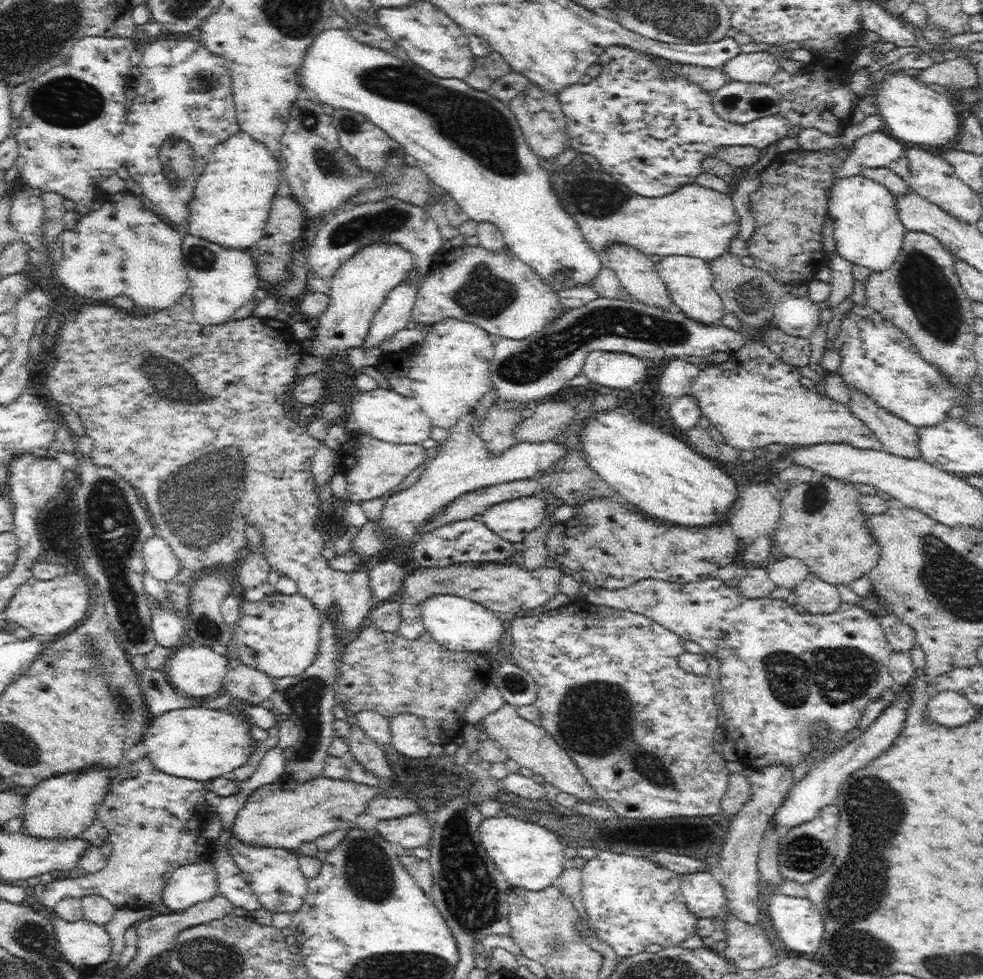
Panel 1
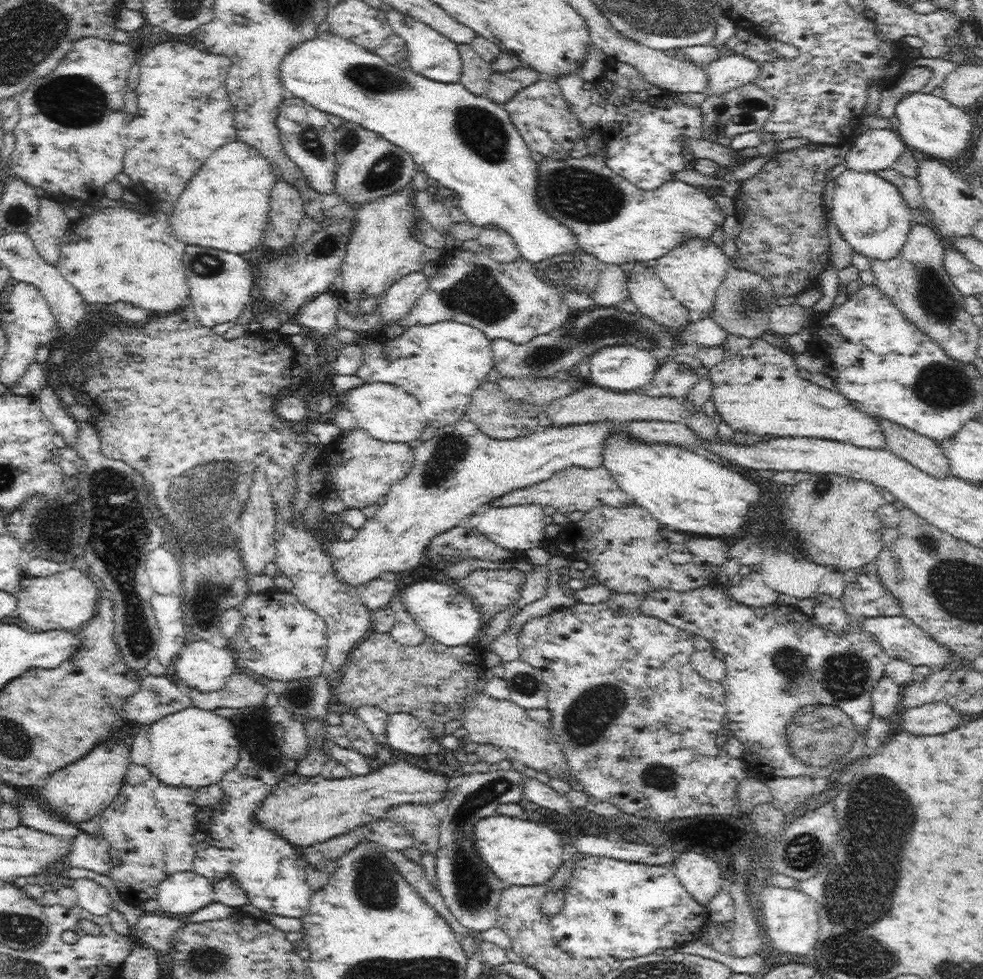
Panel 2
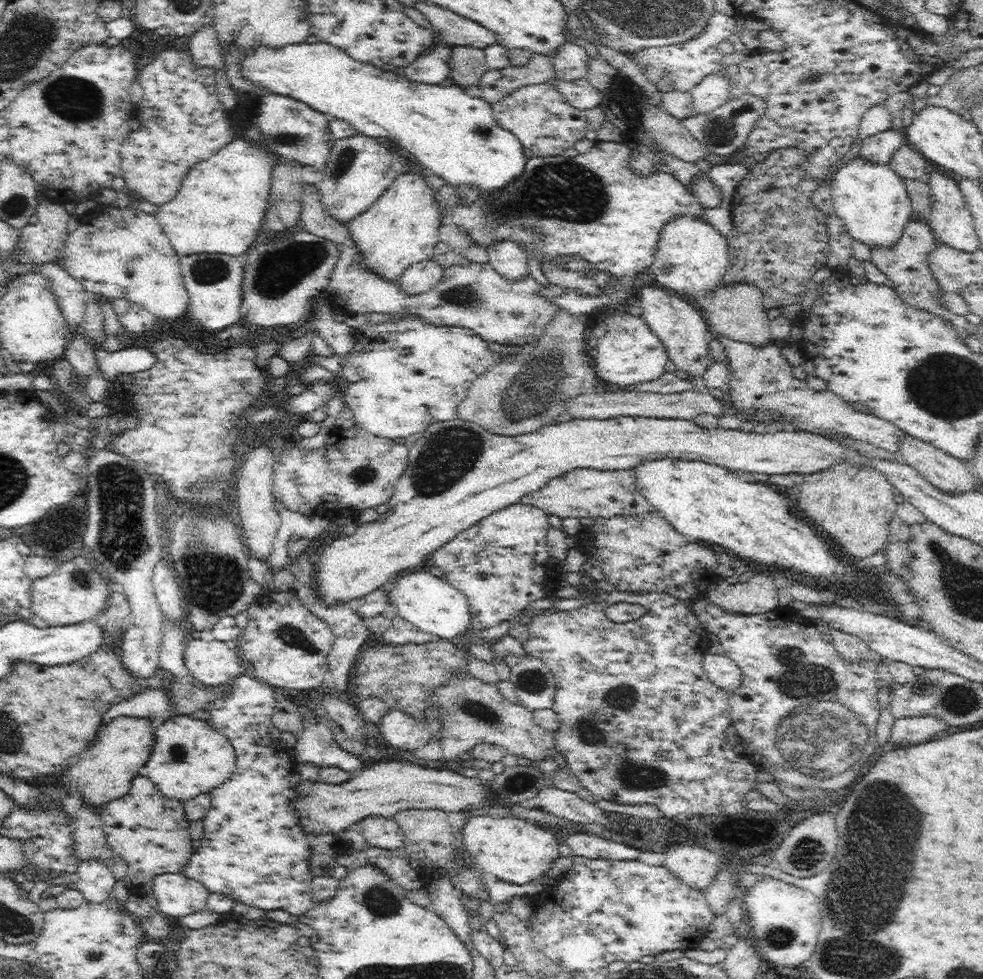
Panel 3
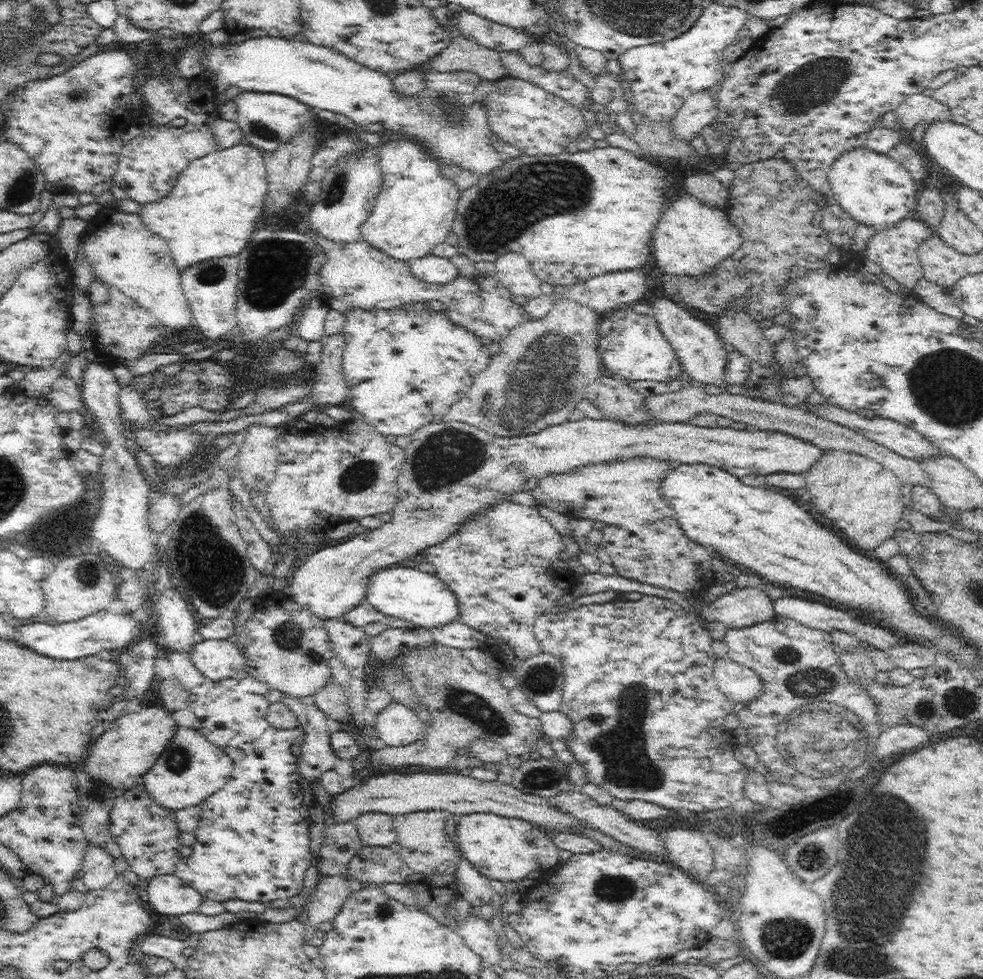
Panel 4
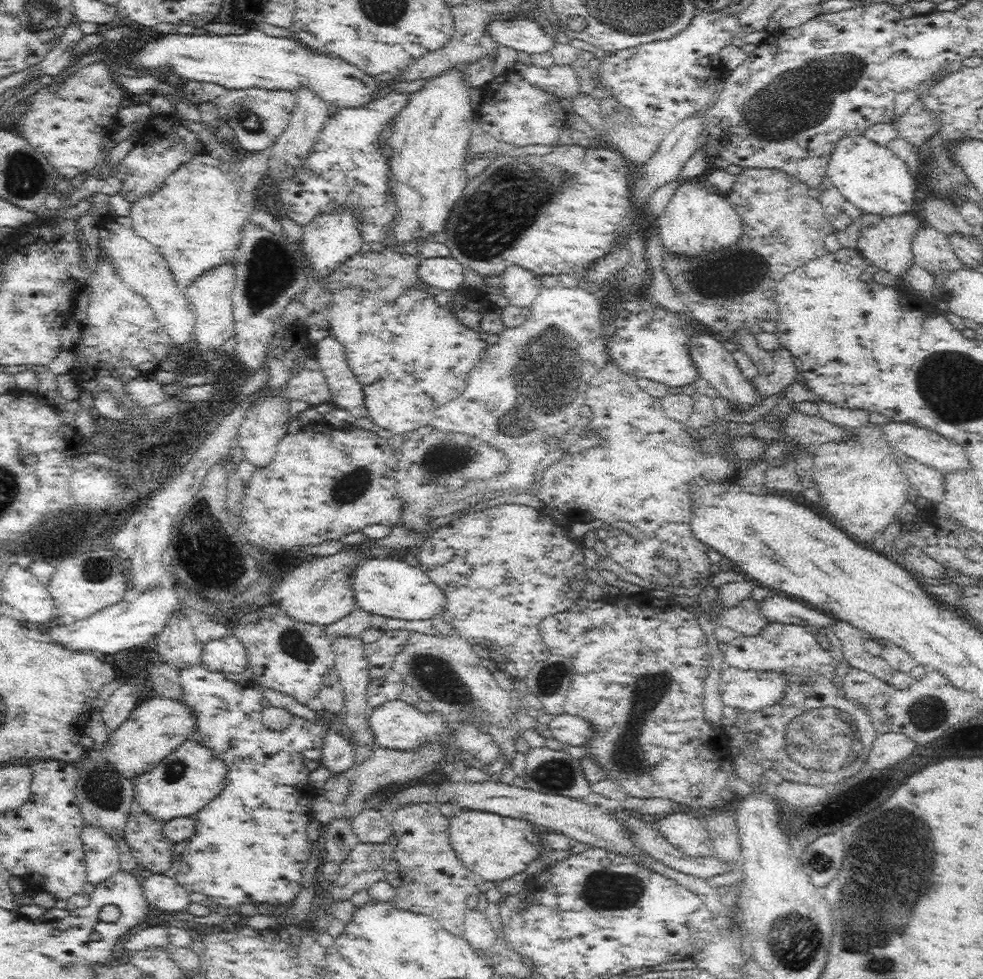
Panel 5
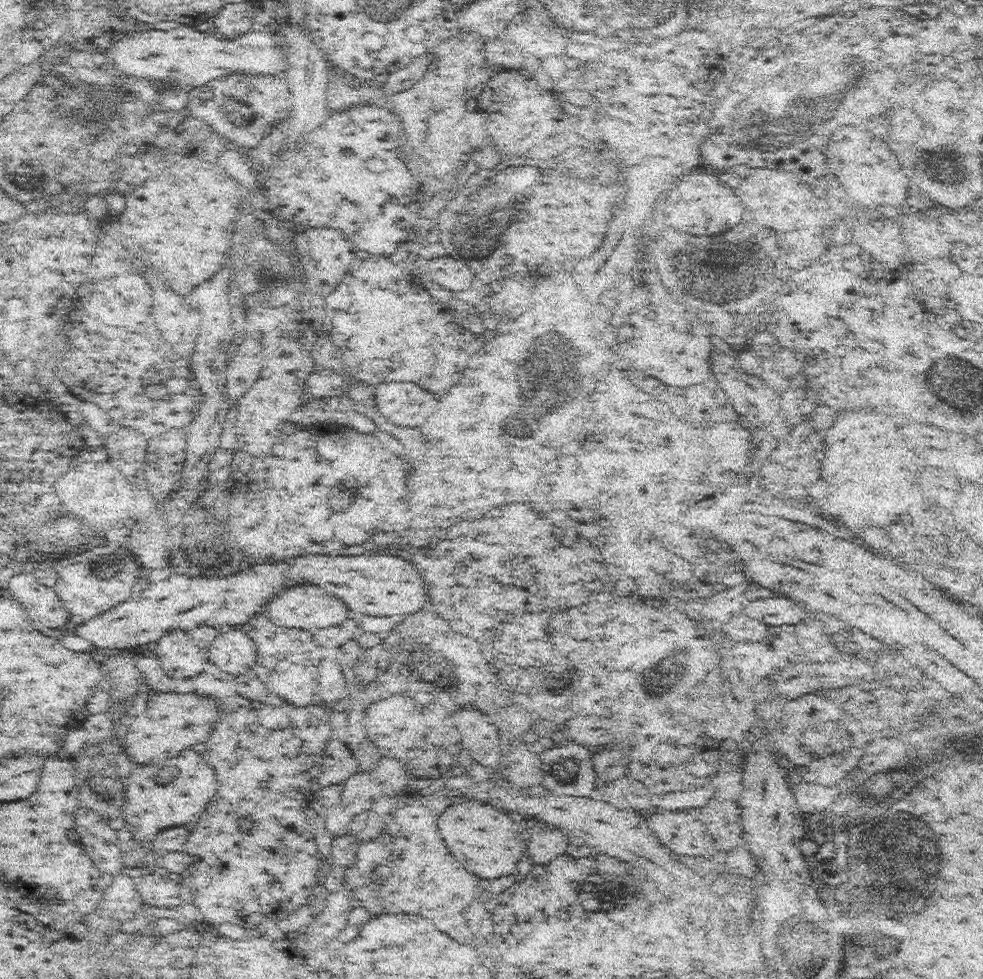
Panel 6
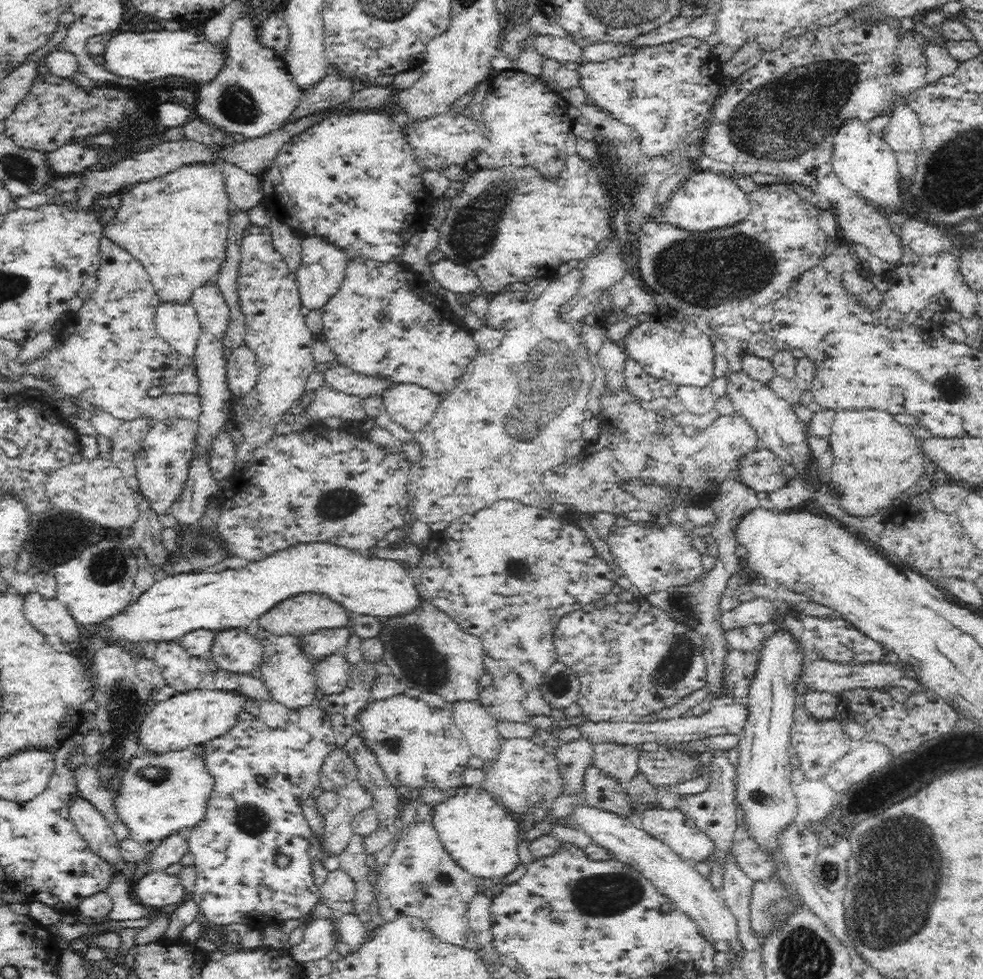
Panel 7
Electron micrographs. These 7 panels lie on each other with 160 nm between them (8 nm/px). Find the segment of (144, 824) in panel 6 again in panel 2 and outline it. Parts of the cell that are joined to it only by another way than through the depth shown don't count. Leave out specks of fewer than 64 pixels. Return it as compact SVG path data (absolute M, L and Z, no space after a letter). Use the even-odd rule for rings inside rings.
M188 707L150 724L147 732L150 754L146 768L164 784L202 788L216 784L237 764L241 755L241 741L231 719L214 711Z

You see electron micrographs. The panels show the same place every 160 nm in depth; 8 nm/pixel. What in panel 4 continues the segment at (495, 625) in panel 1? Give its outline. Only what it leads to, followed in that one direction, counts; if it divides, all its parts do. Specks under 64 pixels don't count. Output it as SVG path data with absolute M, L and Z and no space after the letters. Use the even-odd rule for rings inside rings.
M394 565L382 568L374 574L374 578L370 578L367 588L365 598L378 610L382 618L388 620L398 618L417 628L431 629L447 625L459 617L458 599L450 592L450 588L436 576L420 572L416 568Z

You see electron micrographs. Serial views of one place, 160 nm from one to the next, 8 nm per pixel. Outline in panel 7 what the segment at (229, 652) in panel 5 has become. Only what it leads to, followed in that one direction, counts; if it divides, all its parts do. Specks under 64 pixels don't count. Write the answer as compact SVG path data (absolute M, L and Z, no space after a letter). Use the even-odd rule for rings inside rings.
M243 628L216 631L209 653L214 669L231 673L256 673L262 664L263 646L251 630Z

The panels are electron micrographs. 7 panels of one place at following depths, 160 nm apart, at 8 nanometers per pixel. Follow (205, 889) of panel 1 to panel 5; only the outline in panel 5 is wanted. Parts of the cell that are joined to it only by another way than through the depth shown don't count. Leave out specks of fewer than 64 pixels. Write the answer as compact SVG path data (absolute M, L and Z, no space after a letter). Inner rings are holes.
M144 874L141 883L146 900L159 912L186 916L188 905L196 899L173 874Z

